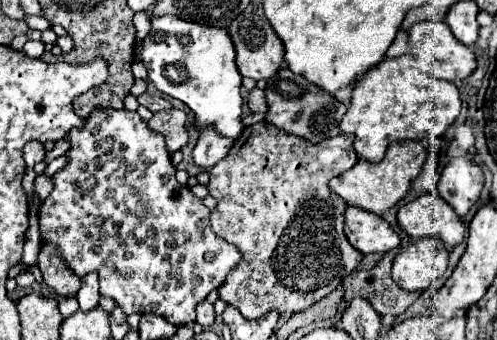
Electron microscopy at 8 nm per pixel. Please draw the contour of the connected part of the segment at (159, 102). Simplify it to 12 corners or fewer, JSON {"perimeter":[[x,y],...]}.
{"perimeter":[[142,95],[138,101],[152,113],[172,107],[164,97]]}

